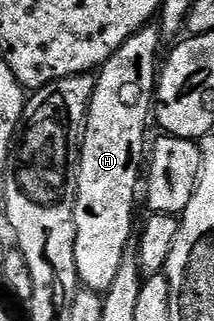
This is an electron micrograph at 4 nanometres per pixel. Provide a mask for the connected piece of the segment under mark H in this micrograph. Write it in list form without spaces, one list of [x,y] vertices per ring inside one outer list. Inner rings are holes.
[[[154,24],[145,26],[145,28],[142,29],[140,32],[136,32],[136,36],[132,36],[128,40],[124,40],[124,44],[120,44],[120,48],[116,51],[116,53],[114,53],[114,55],[111,56],[108,59],[108,61],[106,61],[102,65],[102,67],[100,67],[100,69],[97,71],[96,81],[94,84],[94,91],[92,92],[92,100],[90,101],[90,107],[88,108],[88,112],[86,113],[86,131],[84,131],[84,133],[82,134],[82,151],[80,152],[80,160],[78,161],[78,179],[76,180],[76,192],[74,193],[74,271],[76,271],[78,273],[79,283],[81,283],[81,285],[83,287],[85,287],[85,289],[95,290],[95,292],[100,295],[105,294],[106,290],[108,288],[112,288],[112,280],[114,279],[114,277],[116,277],[116,272],[120,272],[120,264],[124,260],[124,252],[126,251],[126,249],[129,249],[132,244],[132,234],[131,234],[131,238],[130,238],[130,232],[133,230],[133,228],[135,231],[135,228],[136,228],[136,222],[135,222],[135,226],[134,226],[134,193],[136,193],[137,190],[139,193],[139,190],[140,190],[140,174],[139,174],[139,178],[138,178],[138,169],[140,169],[141,166],[143,169],[144,155],[147,153],[147,150],[148,150],[148,142],[147,142],[147,146],[146,146],[146,121],[148,121],[148,120],[151,121],[152,107],[156,101],[156,79],[160,73],[160,54],[159,54],[159,58],[158,58],[158,44],[159,43],[162,44],[163,40],[164,39],[161,35],[157,25],[154,25]]]

